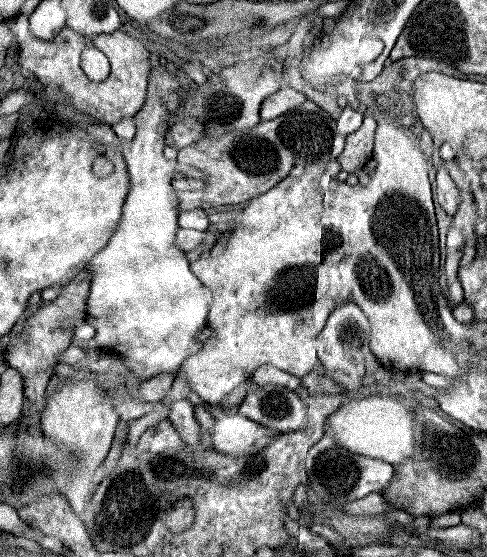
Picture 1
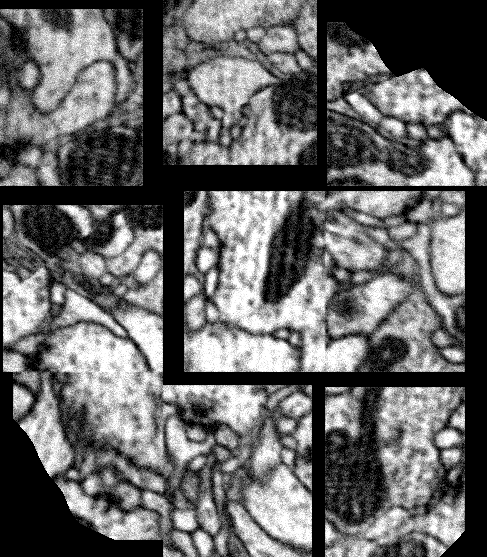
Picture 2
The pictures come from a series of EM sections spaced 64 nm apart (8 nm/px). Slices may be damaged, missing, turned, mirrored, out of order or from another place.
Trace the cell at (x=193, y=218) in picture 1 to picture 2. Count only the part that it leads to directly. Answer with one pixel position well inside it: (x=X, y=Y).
(x=190, y=287)

